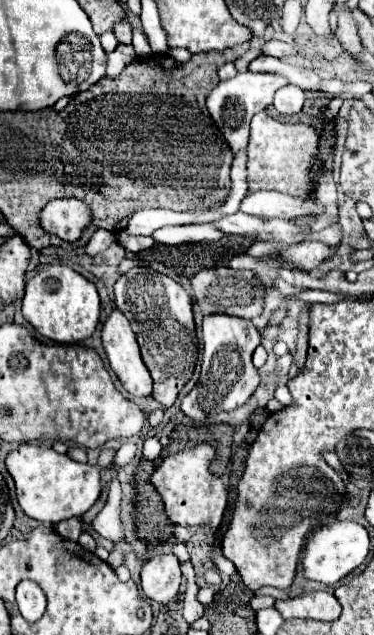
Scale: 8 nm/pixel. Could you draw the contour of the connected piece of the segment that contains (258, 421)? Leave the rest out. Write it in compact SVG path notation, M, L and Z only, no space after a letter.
M266 408L257 409L250 417L249 424L255 429L259 430L269 417L270 412Z

